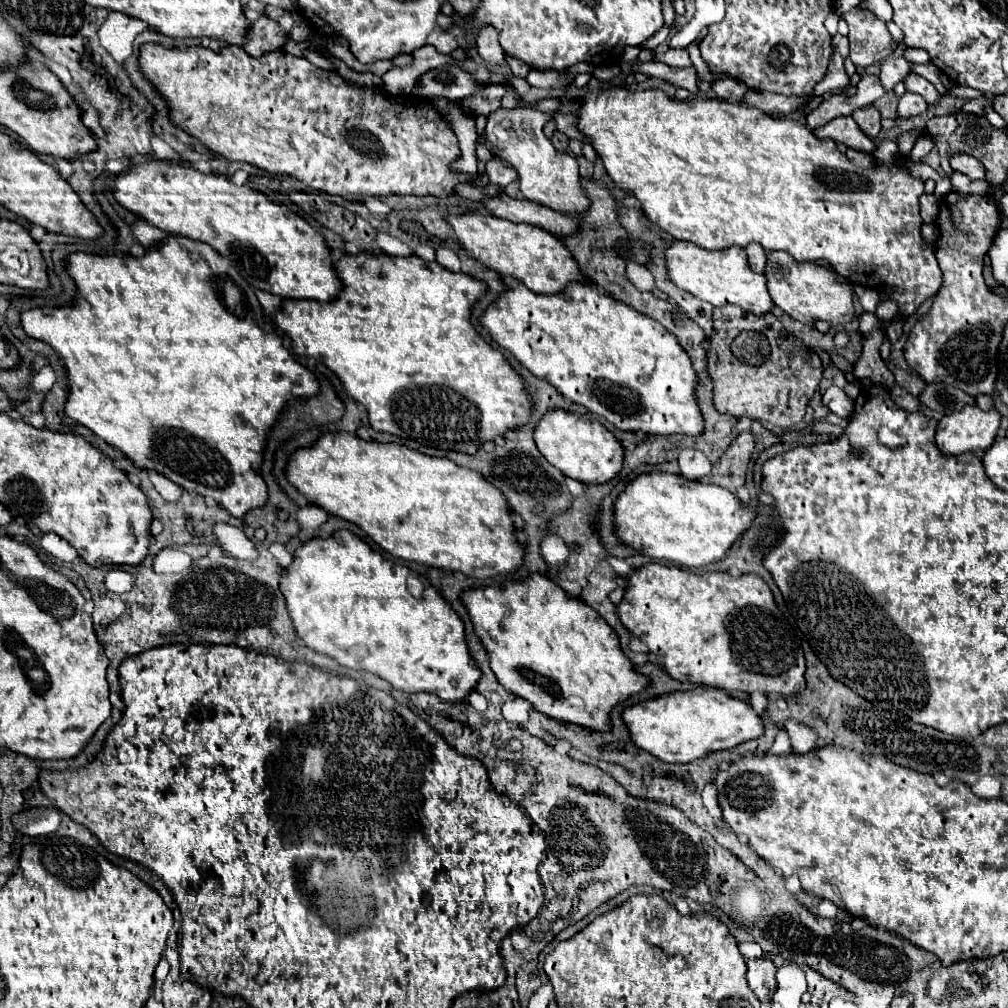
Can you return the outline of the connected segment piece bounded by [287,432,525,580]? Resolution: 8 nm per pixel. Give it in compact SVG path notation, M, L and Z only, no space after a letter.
M323 434L313 446L297 450L287 464L287 478L313 504L365 530L391 556L431 568L461 572L471 578L511 574L523 564L523 546L517 542L511 508L505 494L475 470L457 466L449 458L427 456L403 444L367 442L351 434Z

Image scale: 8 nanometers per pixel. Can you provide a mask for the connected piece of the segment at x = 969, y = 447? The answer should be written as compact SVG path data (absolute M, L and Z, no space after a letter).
M967 406L963 412L941 418L935 440L939 450L951 456L987 450L997 436L999 422L1001 414L997 408L979 410L977 406Z

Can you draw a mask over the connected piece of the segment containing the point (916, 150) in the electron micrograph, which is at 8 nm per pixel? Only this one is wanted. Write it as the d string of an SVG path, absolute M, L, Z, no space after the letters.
M923 134L923 136L917 140L917 144L913 146L913 150L909 152L909 160L911 160L911 162L921 162L921 158L927 156L931 148L933 148L931 138L929 138L927 134Z

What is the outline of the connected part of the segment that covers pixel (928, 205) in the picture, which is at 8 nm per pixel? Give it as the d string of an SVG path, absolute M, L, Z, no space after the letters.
M923 194L921 198L921 218L925 224L933 224L937 218L937 198L933 194Z

